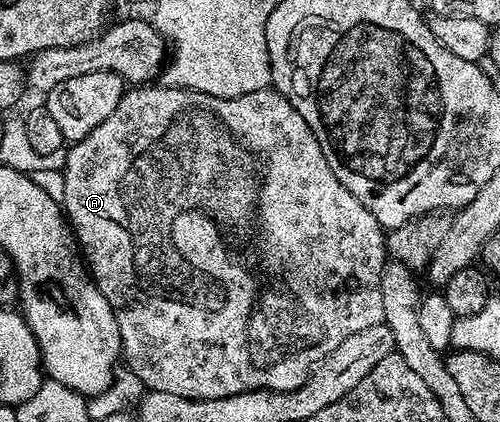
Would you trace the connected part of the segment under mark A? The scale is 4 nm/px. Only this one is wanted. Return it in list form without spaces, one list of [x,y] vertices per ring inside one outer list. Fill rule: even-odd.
[[[135,85],[122,95],[120,104],[116,104],[116,112],[112,112],[112,116],[108,116],[108,120],[104,120],[104,124],[96,124],[96,128],[92,128],[92,132],[88,132],[88,136],[84,136],[84,140],[73,143],[66,150],[66,163],[63,164],[61,172],[64,178],[64,198],[60,205],[73,229],[75,238],[78,240],[80,253],[90,271],[91,278],[100,288],[100,292],[104,292],[104,296],[116,316],[116,324],[120,328],[122,358],[125,365],[126,362],[130,365],[131,372],[143,382],[143,387],[146,390],[172,392],[172,396],[180,396],[181,398],[231,398],[249,390],[295,390],[300,388],[300,384],[304,384],[304,380],[308,380],[308,376],[314,371],[315,366],[320,365],[332,352],[336,352],[336,348],[340,348],[340,344],[344,344],[344,340],[348,340],[348,336],[356,336],[356,332],[364,332],[364,328],[381,326],[385,323],[382,273],[388,261],[386,234],[381,224],[376,220],[376,216],[372,216],[372,212],[368,212],[368,208],[364,208],[364,204],[360,204],[360,200],[356,200],[356,196],[352,196],[352,192],[348,192],[348,188],[344,188],[344,184],[340,184],[340,180],[336,180],[336,172],[332,172],[332,168],[328,168],[328,160],[324,156],[316,136],[312,132],[312,128],[308,128],[308,120],[304,120],[304,116],[300,116],[300,112],[296,112],[296,108],[290,103],[290,100],[278,90],[267,88],[248,92],[244,96],[236,96],[235,98],[221,98],[220,96],[208,96],[204,92],[185,90],[182,86]]]

